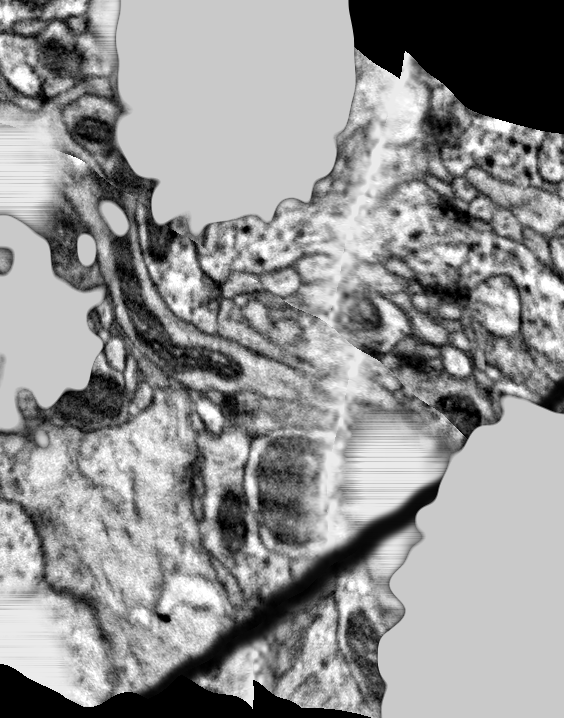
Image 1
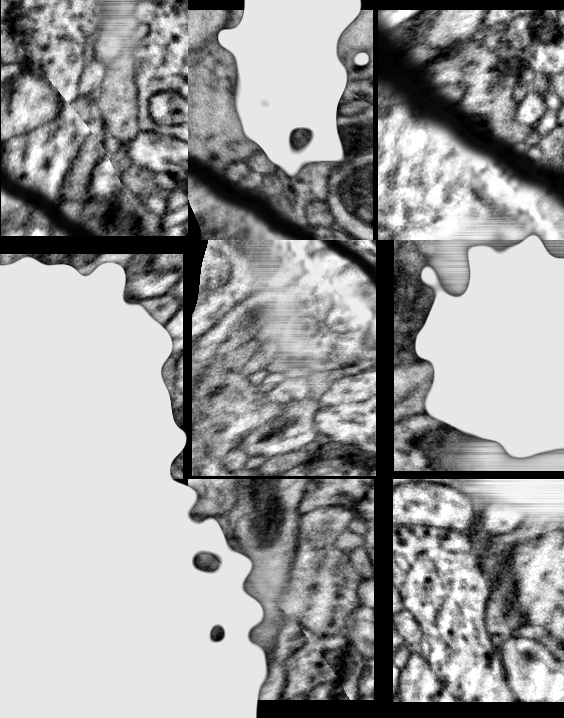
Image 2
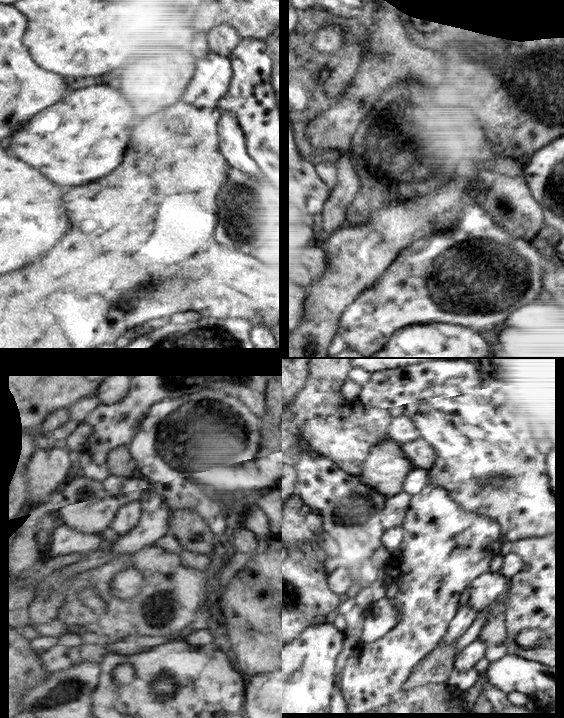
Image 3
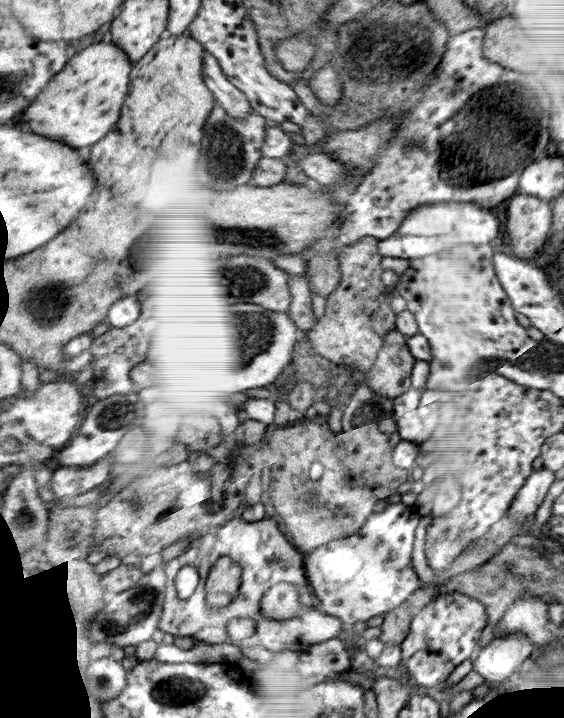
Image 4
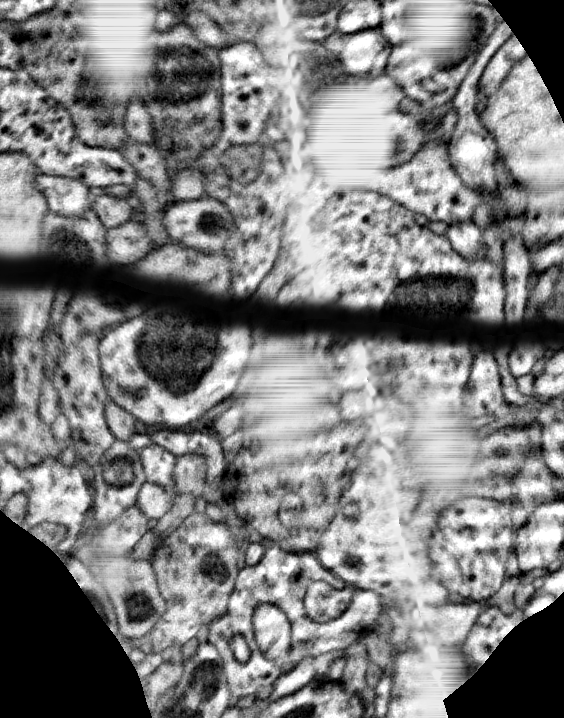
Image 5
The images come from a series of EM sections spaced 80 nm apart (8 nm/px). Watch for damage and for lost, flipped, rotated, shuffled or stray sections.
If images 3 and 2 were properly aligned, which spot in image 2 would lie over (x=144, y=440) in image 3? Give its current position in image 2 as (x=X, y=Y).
(x=331, y=198)

